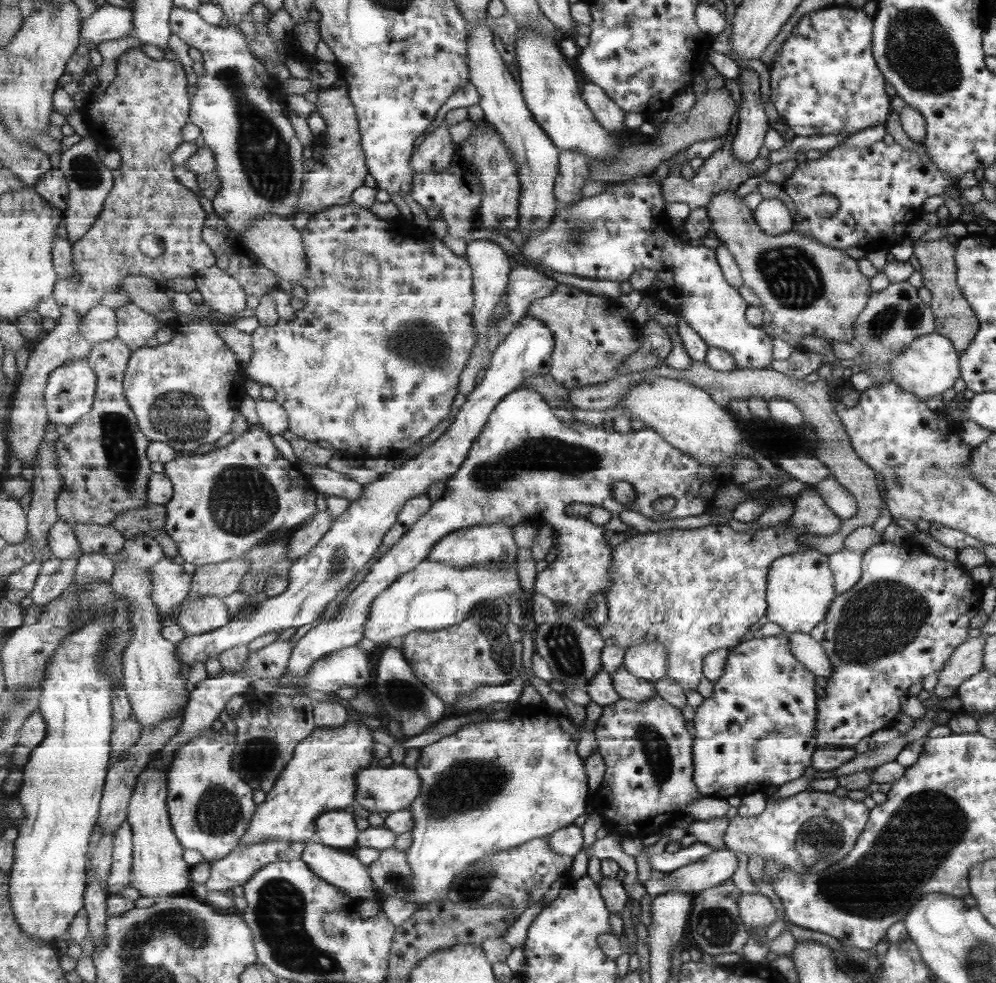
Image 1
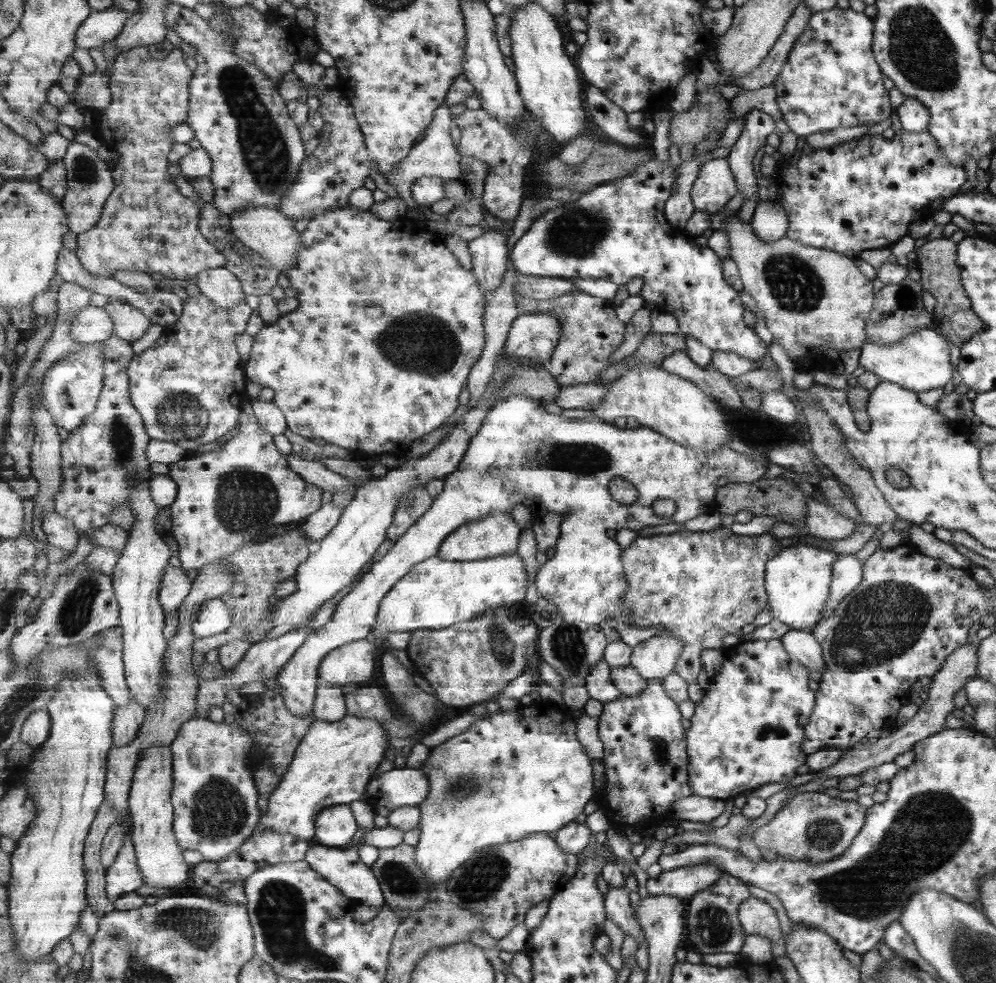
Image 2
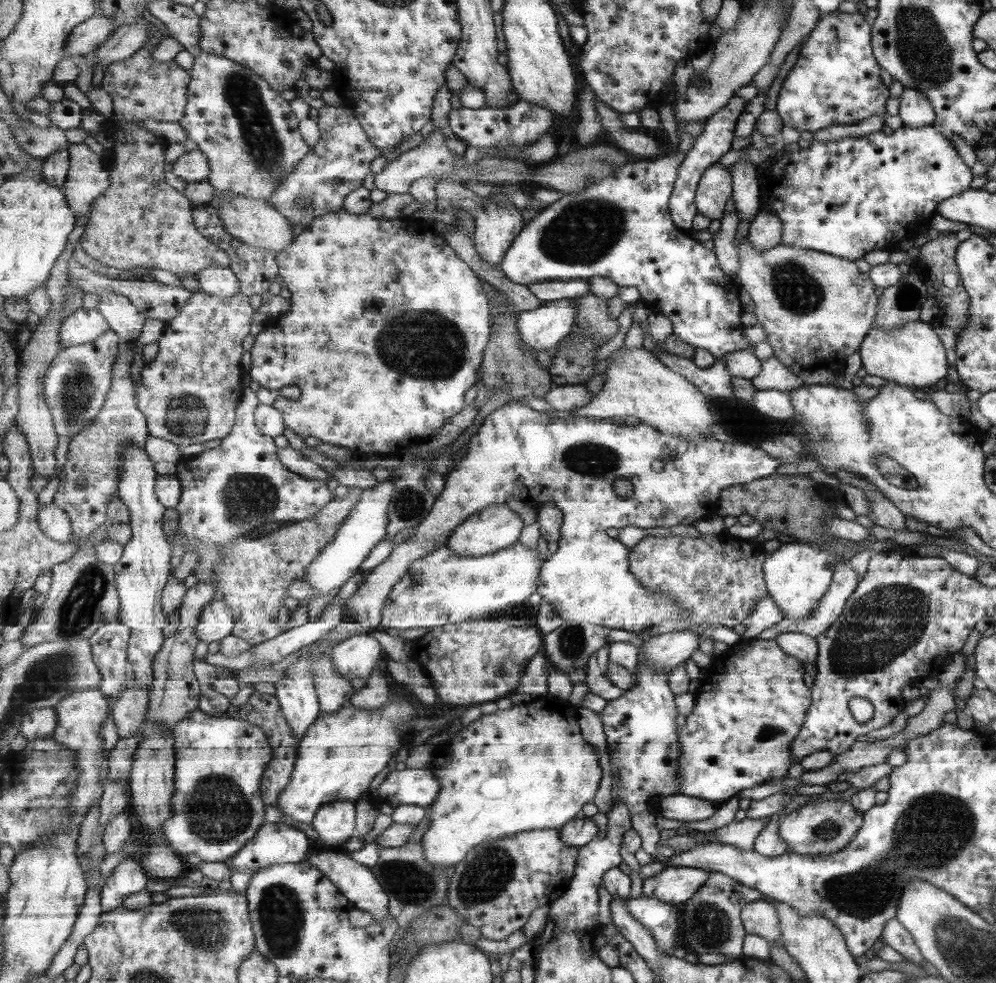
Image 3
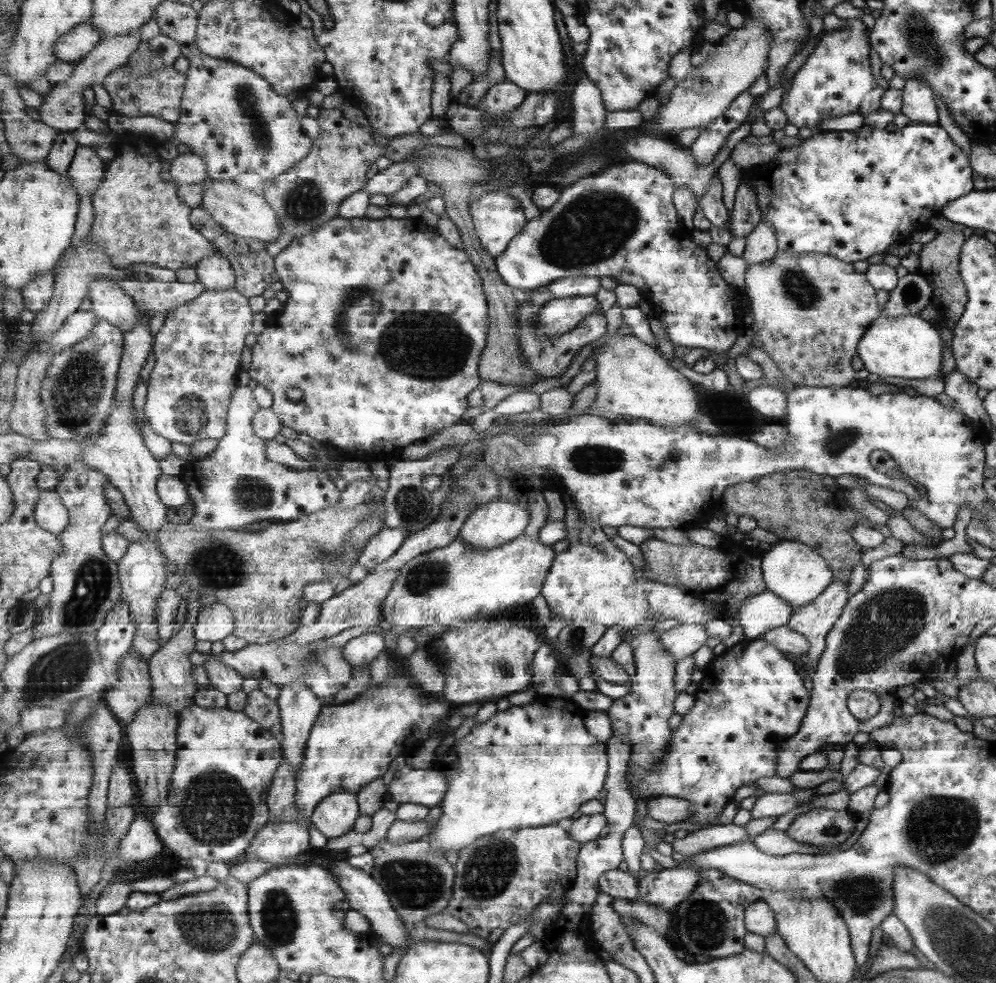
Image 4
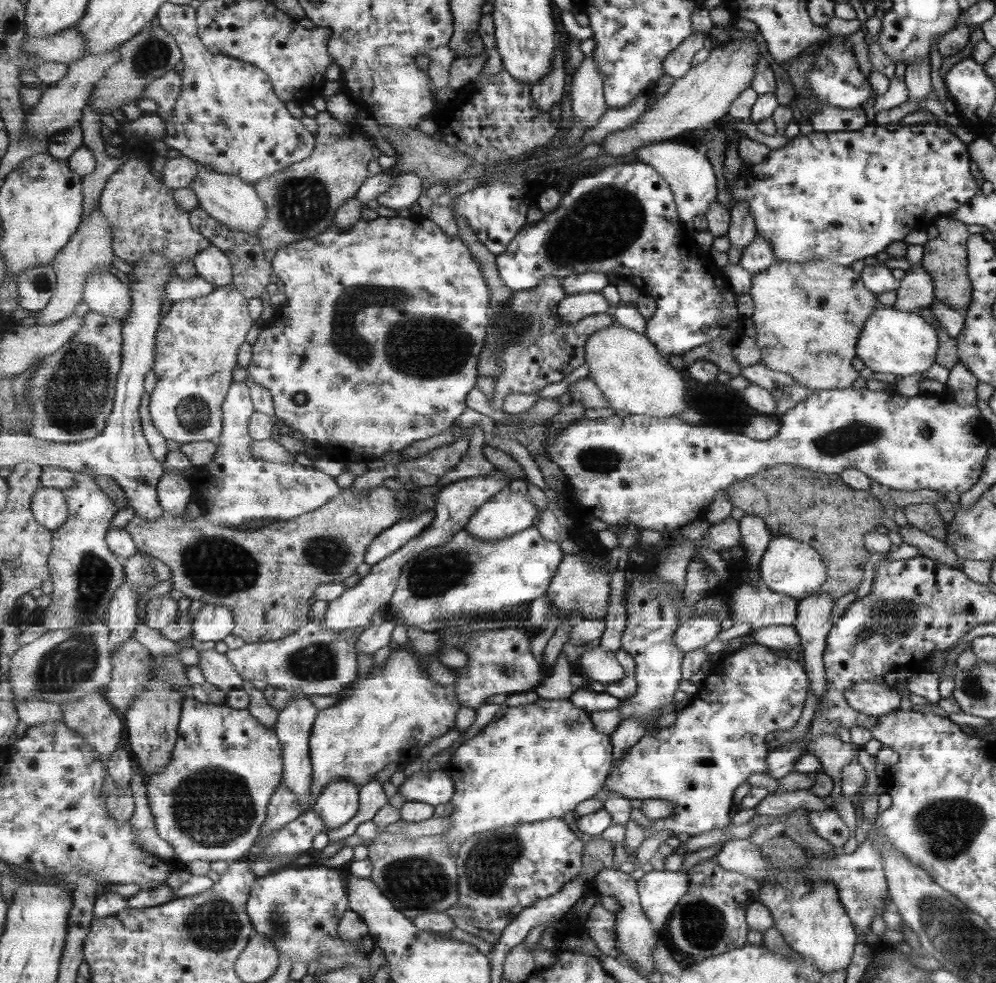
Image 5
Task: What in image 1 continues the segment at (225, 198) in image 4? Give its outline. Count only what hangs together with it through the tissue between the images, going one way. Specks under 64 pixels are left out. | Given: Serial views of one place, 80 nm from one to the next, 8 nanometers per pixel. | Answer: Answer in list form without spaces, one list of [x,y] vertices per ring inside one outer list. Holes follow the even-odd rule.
[[[266,214],[252,222],[250,230],[243,234],[243,242],[263,261],[263,264],[277,275],[279,281],[287,281],[291,286],[303,285],[307,279],[310,262],[307,258],[306,244],[302,231],[293,226],[293,218],[280,214]]]

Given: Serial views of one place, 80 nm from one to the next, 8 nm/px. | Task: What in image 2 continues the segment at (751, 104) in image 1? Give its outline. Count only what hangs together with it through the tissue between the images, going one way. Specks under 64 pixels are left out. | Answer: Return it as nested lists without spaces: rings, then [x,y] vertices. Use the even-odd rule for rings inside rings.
[[[752,108],[746,113],[746,123],[743,132],[735,146],[728,153],[728,159],[737,177],[739,192],[745,200],[749,200],[754,193],[757,200],[757,172],[753,160],[757,158],[759,148],[766,144],[766,138],[772,132],[777,132],[773,120],[769,115]]]

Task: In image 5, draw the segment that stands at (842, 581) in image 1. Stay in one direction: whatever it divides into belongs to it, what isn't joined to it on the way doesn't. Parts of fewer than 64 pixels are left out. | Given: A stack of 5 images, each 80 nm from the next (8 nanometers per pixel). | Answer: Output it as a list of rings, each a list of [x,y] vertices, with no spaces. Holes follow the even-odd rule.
[[[831,593],[812,595],[808,600],[796,601],[796,617],[793,628],[800,638],[800,651],[803,656],[803,668],[806,669],[807,678],[811,681],[811,692],[816,698],[815,711],[820,707],[820,700],[824,693],[824,668],[822,654],[826,645],[826,638],[831,628],[831,610],[835,604],[834,596]]]

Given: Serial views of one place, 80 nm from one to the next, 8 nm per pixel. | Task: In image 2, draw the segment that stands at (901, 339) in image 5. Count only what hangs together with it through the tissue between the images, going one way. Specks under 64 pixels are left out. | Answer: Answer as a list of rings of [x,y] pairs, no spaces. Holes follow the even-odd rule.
[[[920,328],[897,341],[895,345],[877,346],[866,341],[860,347],[858,365],[867,372],[876,374],[881,381],[898,384],[911,392],[943,388],[953,374],[953,366],[949,361],[949,346],[932,328]]]

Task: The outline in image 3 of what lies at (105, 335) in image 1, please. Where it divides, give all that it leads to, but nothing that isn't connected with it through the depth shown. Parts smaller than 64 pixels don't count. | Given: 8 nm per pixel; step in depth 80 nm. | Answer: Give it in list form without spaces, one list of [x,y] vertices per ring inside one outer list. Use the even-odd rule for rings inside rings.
[[[82,307],[64,322],[60,333],[62,348],[91,343],[101,337],[103,333],[107,333],[109,329],[111,329],[109,322],[105,320],[105,316],[97,308]]]

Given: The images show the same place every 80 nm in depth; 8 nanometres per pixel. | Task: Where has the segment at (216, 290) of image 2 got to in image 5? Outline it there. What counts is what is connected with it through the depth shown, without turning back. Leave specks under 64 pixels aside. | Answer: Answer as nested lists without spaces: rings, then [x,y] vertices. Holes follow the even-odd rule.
[[[211,245],[197,256],[194,263],[198,276],[206,279],[209,284],[217,288],[233,284],[234,265],[222,249]]]

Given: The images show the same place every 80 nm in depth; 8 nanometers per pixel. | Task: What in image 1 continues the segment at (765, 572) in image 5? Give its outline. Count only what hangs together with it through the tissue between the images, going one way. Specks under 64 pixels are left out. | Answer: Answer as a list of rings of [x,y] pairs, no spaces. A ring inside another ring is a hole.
[[[811,548],[775,559],[766,578],[766,614],[768,621],[781,627],[783,633],[809,634],[826,618],[835,595],[833,573],[828,556]]]

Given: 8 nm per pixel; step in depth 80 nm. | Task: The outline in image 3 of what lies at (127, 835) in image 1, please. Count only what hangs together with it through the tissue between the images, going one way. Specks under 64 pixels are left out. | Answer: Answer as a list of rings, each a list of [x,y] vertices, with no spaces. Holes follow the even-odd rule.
[[[126,856],[113,872],[102,890],[102,908],[105,913],[117,910],[131,894],[145,891],[151,882],[139,859],[132,856]]]

